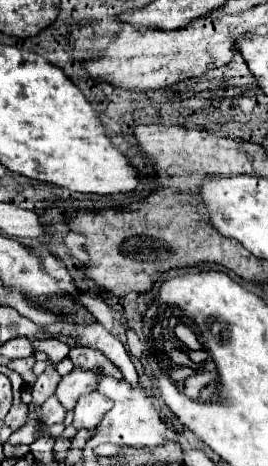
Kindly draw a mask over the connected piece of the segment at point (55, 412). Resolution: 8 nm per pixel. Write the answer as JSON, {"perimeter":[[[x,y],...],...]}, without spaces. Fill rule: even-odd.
{"perimeter":[[[51,395],[43,405],[41,405],[41,415],[43,415],[43,421],[47,423],[47,425],[55,425],[55,423],[63,423],[63,419],[65,419],[65,407],[57,401],[57,397],[55,395]]]}

